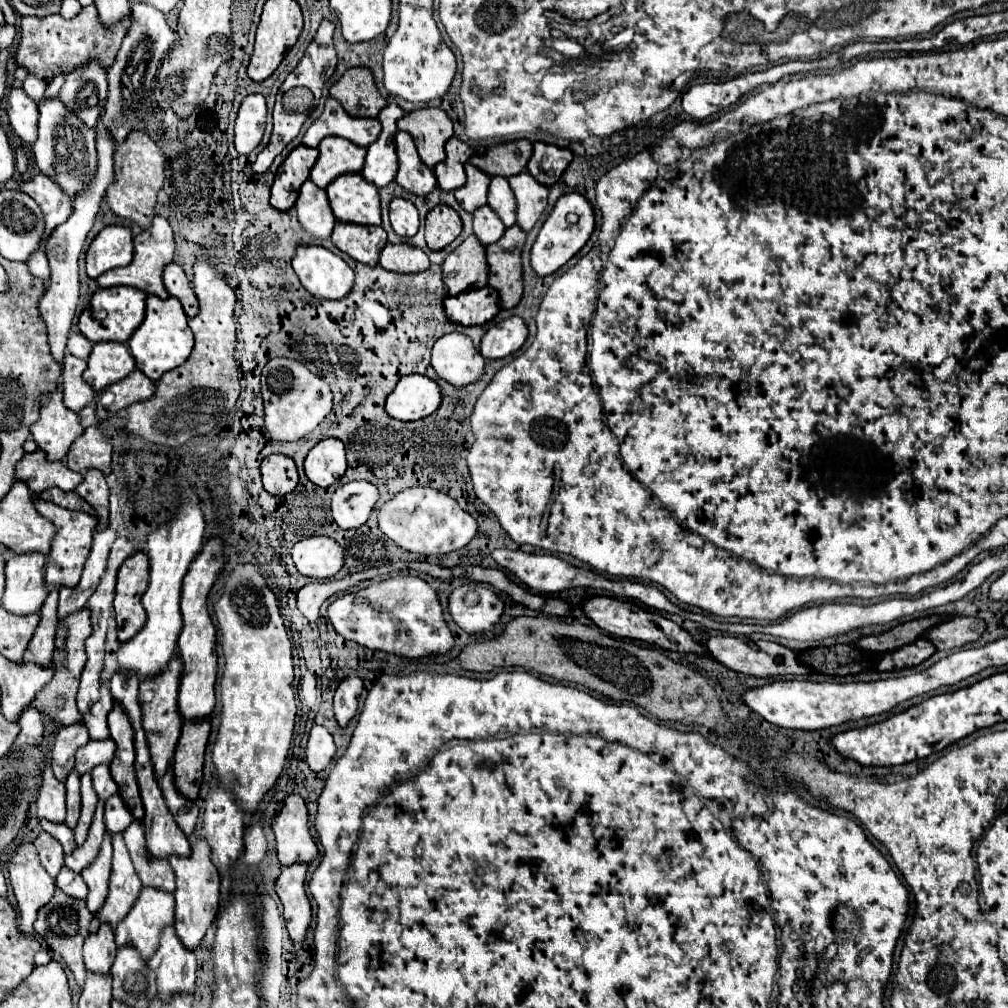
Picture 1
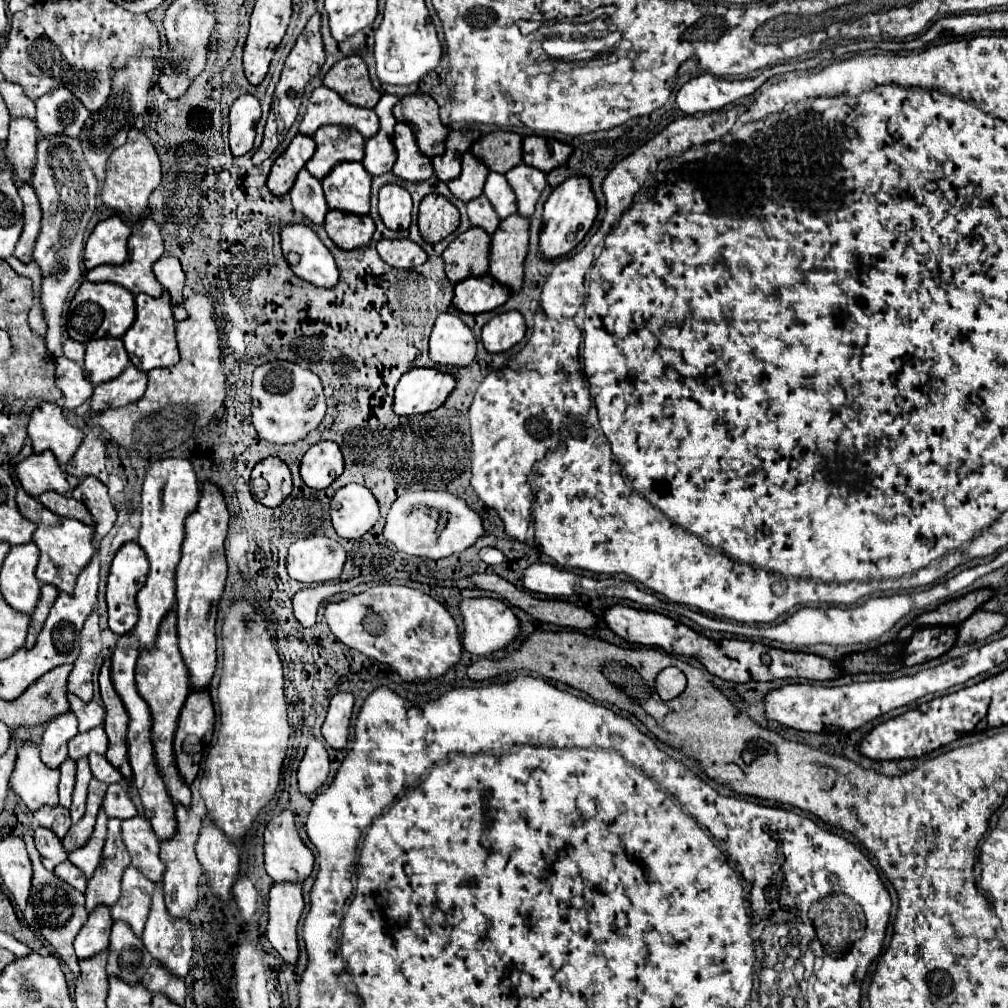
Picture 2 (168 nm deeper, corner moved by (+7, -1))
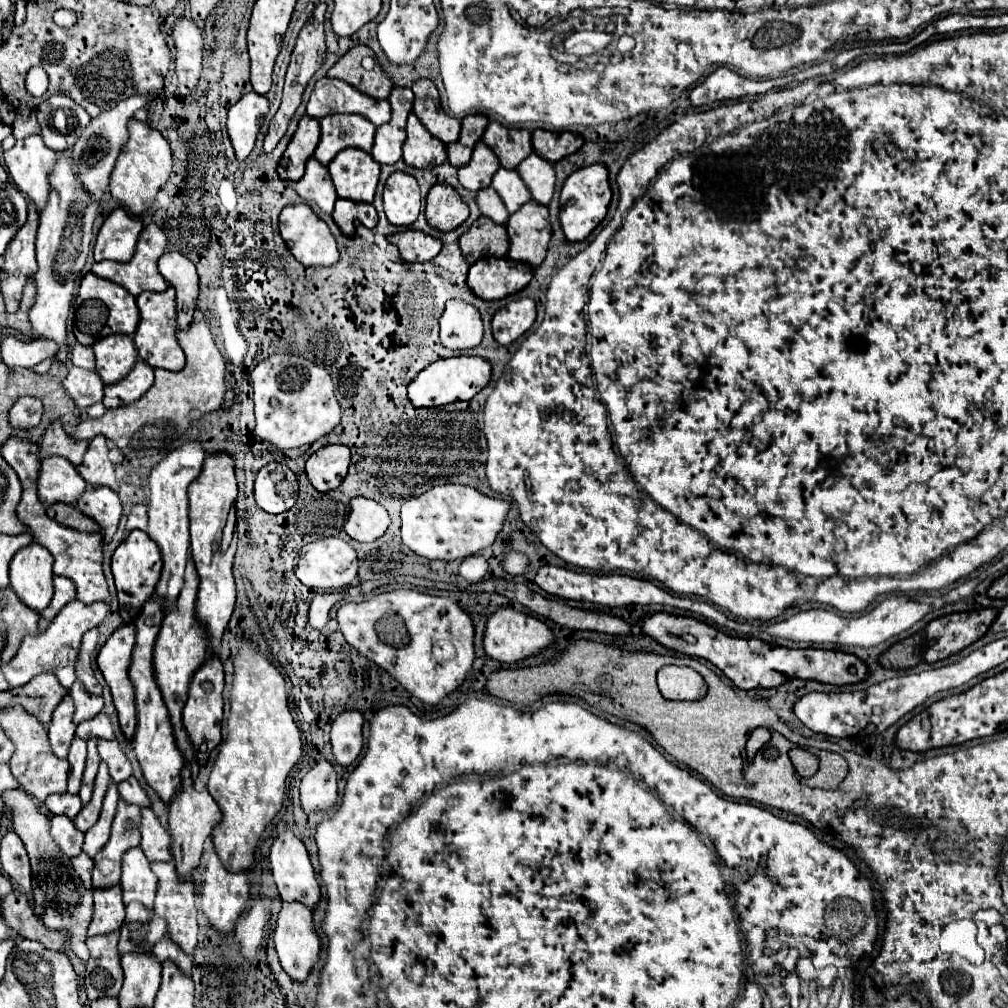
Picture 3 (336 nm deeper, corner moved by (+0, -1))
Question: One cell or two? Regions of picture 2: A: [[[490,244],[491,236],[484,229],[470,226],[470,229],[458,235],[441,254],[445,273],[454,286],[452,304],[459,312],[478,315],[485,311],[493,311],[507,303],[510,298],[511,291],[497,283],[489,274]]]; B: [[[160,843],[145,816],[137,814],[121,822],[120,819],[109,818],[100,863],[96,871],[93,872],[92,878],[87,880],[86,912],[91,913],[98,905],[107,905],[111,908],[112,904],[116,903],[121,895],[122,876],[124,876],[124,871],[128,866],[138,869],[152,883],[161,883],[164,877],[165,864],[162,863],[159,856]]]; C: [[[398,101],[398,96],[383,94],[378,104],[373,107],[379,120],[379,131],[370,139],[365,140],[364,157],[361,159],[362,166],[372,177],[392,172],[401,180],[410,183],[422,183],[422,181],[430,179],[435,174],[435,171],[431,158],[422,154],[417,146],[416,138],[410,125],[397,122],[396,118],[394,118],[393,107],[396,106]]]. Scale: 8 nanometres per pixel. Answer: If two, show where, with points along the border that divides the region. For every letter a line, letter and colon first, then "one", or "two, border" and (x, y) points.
A: two, border (488, 274), (464, 278), (454, 286)
B: two, border (121, 822), (120, 835), (131, 865)
C: two, border (397, 122), (392, 131), (392, 141), (396, 154), (392, 171)

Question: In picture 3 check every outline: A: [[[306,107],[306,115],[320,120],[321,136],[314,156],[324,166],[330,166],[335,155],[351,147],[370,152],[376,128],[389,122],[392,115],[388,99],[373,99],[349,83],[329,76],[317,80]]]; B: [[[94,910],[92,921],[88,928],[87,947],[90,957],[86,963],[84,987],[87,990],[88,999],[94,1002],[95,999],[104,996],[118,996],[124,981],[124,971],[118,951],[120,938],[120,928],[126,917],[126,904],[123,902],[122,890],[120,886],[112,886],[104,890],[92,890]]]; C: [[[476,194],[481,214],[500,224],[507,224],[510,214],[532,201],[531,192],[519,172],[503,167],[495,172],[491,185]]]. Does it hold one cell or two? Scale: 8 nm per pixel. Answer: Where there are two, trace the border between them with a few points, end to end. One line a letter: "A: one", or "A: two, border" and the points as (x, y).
A: two, border (320, 120), (324, 116), (333, 113), (358, 113), (367, 118), (376, 127)
B: two, border (119, 930), (103, 934), (88, 938)
C: two, border (490, 185), (500, 199), (510, 213)

